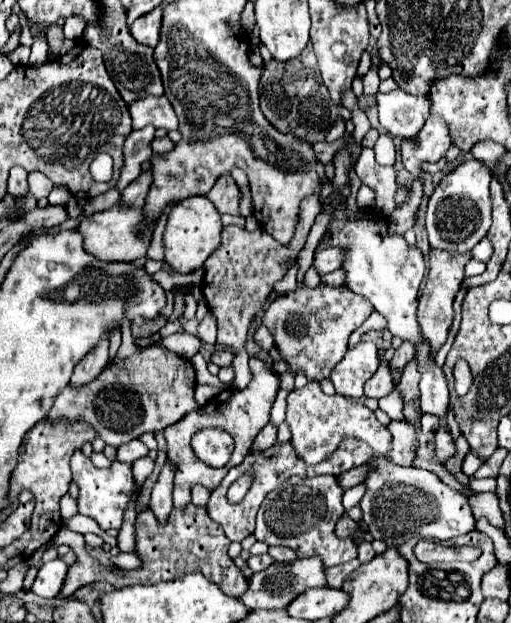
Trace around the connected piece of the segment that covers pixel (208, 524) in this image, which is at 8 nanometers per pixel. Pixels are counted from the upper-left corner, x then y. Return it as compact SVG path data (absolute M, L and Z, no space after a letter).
M187 504L185 510L173 508L165 526L157 524L151 510L145 510L145 512L137 514L135 530L137 530L135 532L137 534L137 552L143 558L141 570L137 570L137 572L127 572L127 570L119 570L119 568L107 570L89 554L77 556L77 562L73 562L69 566L65 584L63 584L57 600L67 600L81 586L93 584L99 580L105 580L105 582L113 584L115 588L121 588L121 586L129 586L129 584L167 582L167 580L175 580L175 578L183 576L187 572L201 572L211 582L219 584L223 588L223 592L229 592L229 596L241 596L243 592L247 592L249 580L243 576L243 572L235 566L235 562L227 554L227 548L231 542L227 540L223 528L219 528L219 524L215 524L215 520L209 518L205 508L197 508L193 504Z

